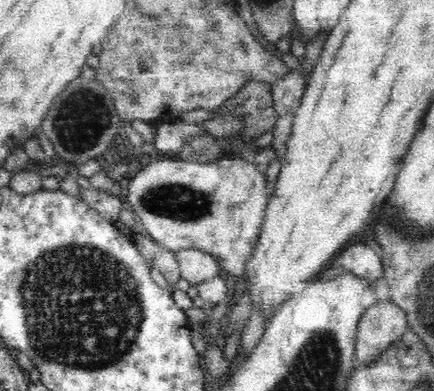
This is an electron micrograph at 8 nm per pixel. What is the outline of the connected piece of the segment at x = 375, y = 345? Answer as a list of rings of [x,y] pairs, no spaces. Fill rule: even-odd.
[[[378,302],[360,316],[354,363],[368,363],[408,330],[406,312],[394,302]]]

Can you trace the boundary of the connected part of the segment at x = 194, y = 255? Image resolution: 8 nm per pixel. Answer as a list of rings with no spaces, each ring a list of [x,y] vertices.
[[[188,249],[175,253],[175,257],[179,264],[181,278],[187,280],[190,286],[198,286],[219,276],[219,264],[211,254]]]

